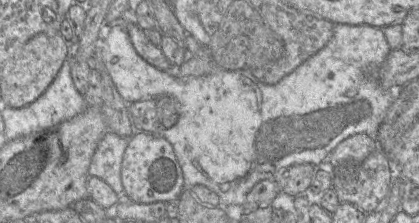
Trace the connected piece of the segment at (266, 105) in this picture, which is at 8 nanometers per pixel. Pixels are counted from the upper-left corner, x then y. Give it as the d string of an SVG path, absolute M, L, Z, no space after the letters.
M120 21L111 24L110 28L105 30L102 37L103 46L100 50L102 61L105 68L111 76L118 92L127 104L157 99L163 96L173 96L180 103L180 116L177 123L171 128L161 128L155 136L161 136L170 142L173 147L177 161L181 167L184 179L184 188L191 188L195 185L204 185L218 194L221 205L224 207L240 207L246 201L248 193L253 187L263 180L275 180L280 183L282 174L290 167L299 164L311 164L315 167L325 166L331 152L344 140L356 134L366 134L375 138L381 123L383 122L387 110L392 102L398 96L399 89L385 89L380 83L380 69L387 59L391 48L385 38L383 28L377 28L370 25L347 25L335 24L333 35L327 45L303 64L297 67L293 72L282 78L277 84L267 85L257 80L249 70L228 71L222 68L216 68L215 72L195 78L179 78L168 72L161 71L147 63L135 50L126 29L126 22Z

